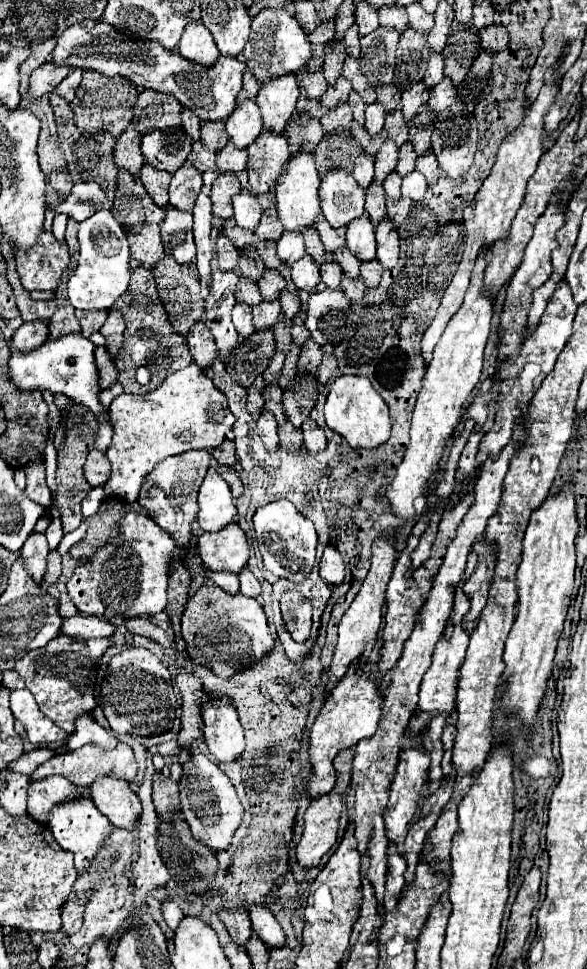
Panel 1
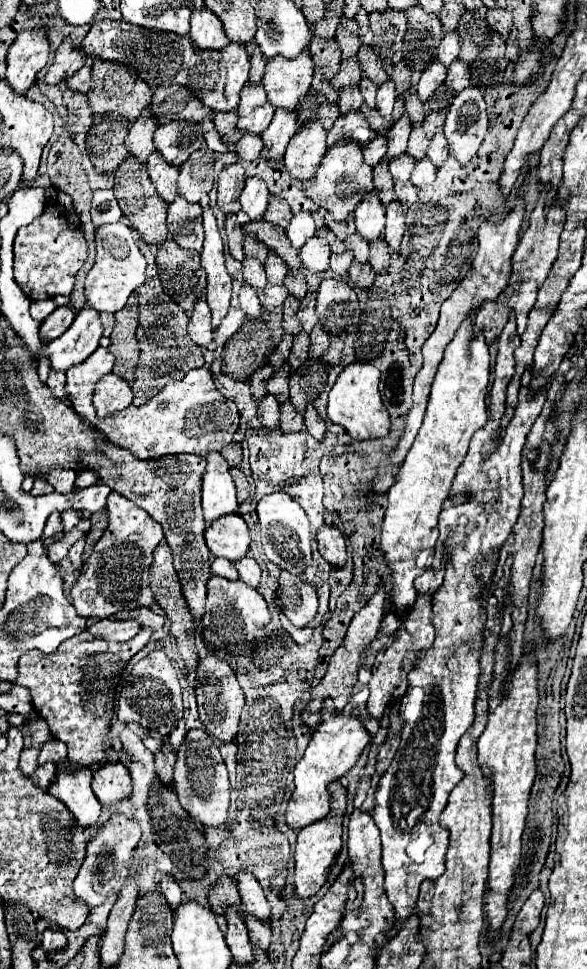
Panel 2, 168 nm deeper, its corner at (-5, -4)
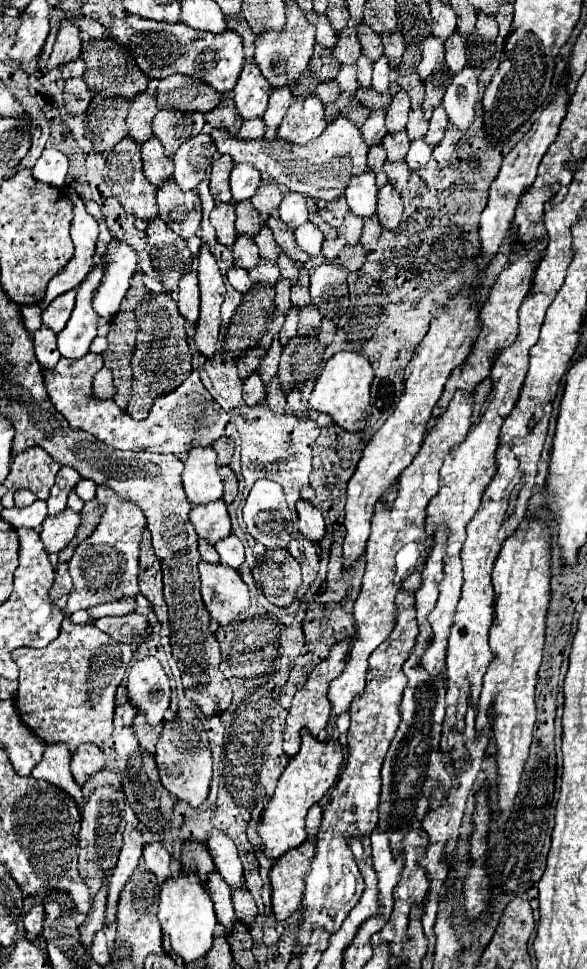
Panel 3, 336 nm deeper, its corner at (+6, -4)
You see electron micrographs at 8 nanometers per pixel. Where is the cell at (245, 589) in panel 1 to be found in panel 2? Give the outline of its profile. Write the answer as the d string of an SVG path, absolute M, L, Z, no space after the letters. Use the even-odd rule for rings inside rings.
M246 555L242 559L236 561L236 569L238 569L238 575L244 583L248 583L250 587L258 587L258 581L260 581L260 567L256 563L254 557Z

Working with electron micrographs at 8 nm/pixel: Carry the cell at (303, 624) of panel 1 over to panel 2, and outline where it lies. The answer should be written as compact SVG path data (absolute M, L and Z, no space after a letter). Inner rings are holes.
M282 569L278 577L276 597L280 599L284 615L296 627L306 627L314 619L316 609L318 609L316 589L310 581L306 581L304 573L292 575Z

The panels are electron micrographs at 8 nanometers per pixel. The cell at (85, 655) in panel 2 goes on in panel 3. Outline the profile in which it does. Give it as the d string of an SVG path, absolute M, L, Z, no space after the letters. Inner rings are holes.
M63 621L59 637L43 649L19 647L11 653L19 667L15 707L23 723L45 743L65 743L77 751L83 743L101 745L113 733L115 691L133 657L133 647L117 643L93 625Z

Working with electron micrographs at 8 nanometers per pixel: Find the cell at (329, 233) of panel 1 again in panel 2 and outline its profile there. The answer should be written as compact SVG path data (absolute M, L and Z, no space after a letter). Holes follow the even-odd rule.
M320 207L322 210L323 218L326 221L327 227L336 235L340 241L345 241L348 235L355 233L356 227L354 222L354 211L350 215L346 215L346 219L336 219L334 213L325 211L324 207Z

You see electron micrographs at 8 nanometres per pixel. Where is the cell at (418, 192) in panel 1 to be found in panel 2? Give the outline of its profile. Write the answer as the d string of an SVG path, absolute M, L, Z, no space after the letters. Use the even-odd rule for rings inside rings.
M428 157L420 159L420 161L416 163L414 171L412 171L412 183L414 183L418 189L422 189L422 187L430 185L430 183L434 181L434 177L436 177L436 167L434 167L434 163L432 163Z

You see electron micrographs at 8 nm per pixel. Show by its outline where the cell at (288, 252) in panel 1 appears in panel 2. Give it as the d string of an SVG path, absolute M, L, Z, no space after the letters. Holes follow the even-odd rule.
M308 211L294 213L290 225L286 227L286 233L288 233L290 241L292 241L292 247L300 249L316 233L316 225L314 225L314 219L312 219L312 213L308 213Z

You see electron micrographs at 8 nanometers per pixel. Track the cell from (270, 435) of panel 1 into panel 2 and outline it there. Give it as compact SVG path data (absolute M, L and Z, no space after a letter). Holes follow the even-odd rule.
M266 393L266 395L258 401L258 419L262 421L262 425L264 425L266 429L276 429L276 427L278 427L280 403L276 401L274 395Z

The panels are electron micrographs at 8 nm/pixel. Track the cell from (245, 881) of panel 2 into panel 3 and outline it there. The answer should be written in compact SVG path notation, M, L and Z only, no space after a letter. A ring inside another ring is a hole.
M213 829L207 841L207 849L215 861L217 871L225 879L225 883L231 889L241 889L245 885L245 877L243 877L243 865L239 861L235 843L221 831Z

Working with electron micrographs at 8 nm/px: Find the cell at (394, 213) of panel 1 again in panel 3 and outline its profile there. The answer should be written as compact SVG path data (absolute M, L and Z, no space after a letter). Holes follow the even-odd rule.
M385 163L385 173L387 173L387 179L389 183L393 183L393 187L401 193L403 187L407 185L407 179L409 179L409 169L405 163Z

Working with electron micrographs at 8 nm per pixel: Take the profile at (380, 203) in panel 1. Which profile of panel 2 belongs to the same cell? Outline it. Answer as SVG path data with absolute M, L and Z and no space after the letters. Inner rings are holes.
M380 161L374 167L374 189L380 195L380 201L384 205L394 201L394 183L392 183L392 175L388 171L388 163L386 161Z

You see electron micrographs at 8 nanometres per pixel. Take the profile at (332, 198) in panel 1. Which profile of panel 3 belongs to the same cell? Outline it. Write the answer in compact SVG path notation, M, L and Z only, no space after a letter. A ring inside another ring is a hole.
M337 117L333 123L327 125L321 137L317 137L313 143L307 143L303 147L283 143L283 139L277 137L239 141L237 137L221 129L211 129L209 135L217 147L217 153L231 155L235 163L249 163L261 175L271 177L275 183L287 187L289 191L297 191L305 197L321 199L325 203L331 203L337 197L341 197L345 187L349 185L349 179L359 175L361 171L367 171L369 147L365 145L361 131L347 117Z

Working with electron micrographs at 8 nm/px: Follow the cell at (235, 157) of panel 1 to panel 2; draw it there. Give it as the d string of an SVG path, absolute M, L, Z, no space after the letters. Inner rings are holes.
M244 133L244 137L234 145L234 151L238 153L238 157L246 159L246 161L254 161L262 149L264 149L262 137L252 135L252 133Z

